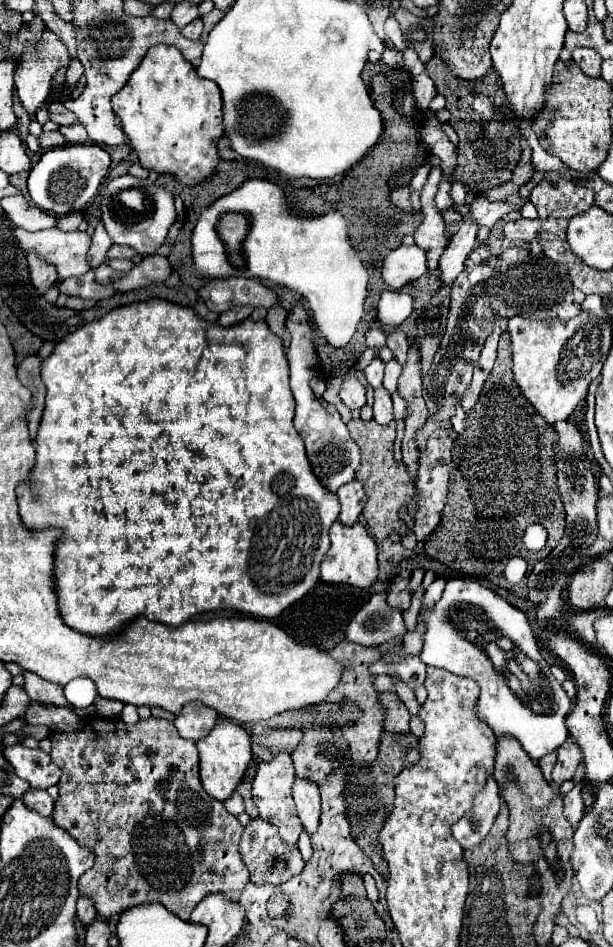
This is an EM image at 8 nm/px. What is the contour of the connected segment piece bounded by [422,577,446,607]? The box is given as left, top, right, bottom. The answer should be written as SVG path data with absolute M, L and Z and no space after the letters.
M436 577L436 579L432 581L432 585L426 589L426 593L424 593L424 599L422 599L422 605L430 607L432 603L436 603L436 601L440 599L442 591L444 591L444 583L446 583L446 579L444 579L444 577Z

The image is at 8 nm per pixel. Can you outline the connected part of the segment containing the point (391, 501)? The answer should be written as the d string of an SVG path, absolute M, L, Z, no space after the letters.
M352 419L348 423L348 431L354 437L354 441L360 447L362 453L362 465L356 473L356 479L364 485L366 491L366 505L362 515L366 517L366 523L372 531L372 535L376 539L386 539L390 531L400 533L402 537L406 537L410 533L410 529L406 527L406 523L398 517L400 509L404 505L408 505L410 497L412 497L412 479L410 473L406 471L404 463L398 463L394 459L394 421L390 425L378 425L374 419L372 421L362 421L362 419Z

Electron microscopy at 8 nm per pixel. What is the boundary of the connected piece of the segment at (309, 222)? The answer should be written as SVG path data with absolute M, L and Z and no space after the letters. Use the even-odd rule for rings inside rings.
M248 179L236 191L218 197L218 201L206 207L200 217L202 219L198 219L192 231L192 259L202 281L252 277L288 287L302 297L302 303L312 313L314 327L328 345L348 345L364 315L368 271L358 259L358 253L348 237L346 221L338 211L332 209L320 217L294 215L290 213L288 199L278 185L264 179ZM226 211L244 211L250 217L250 229L244 239L242 253L246 265L242 269L230 265L226 247L216 233L216 221L220 213Z

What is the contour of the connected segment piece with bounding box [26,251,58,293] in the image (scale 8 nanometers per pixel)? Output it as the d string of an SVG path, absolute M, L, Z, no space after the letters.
M36 251L28 253L28 269L30 269L30 277L32 277L32 285L44 293L48 287L52 287L58 277L56 277L56 267L46 263L46 259L42 259Z

